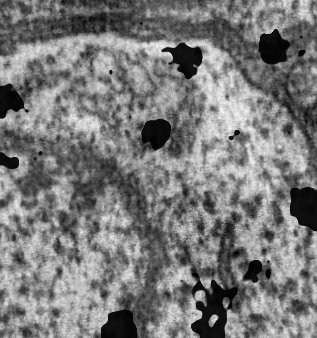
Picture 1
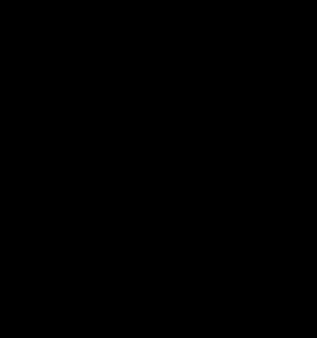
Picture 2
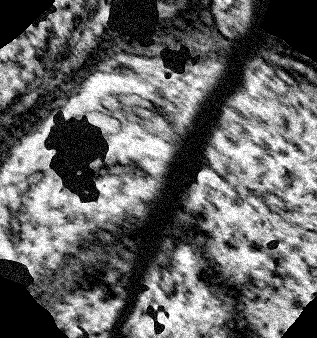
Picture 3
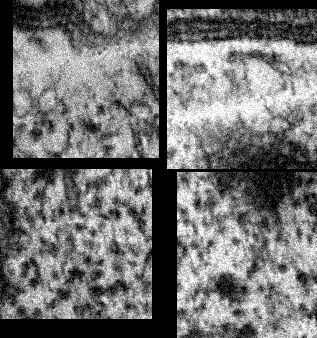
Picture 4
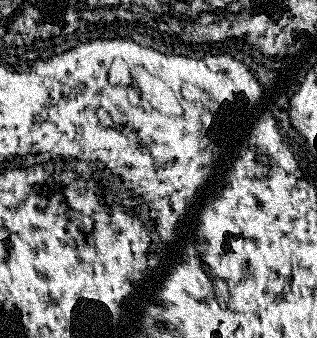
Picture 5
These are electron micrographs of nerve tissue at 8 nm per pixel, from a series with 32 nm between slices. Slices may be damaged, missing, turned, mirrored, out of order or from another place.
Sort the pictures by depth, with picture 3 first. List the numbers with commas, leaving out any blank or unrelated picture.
3, 5, 1, 4

